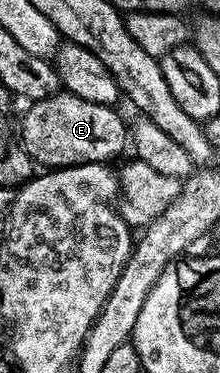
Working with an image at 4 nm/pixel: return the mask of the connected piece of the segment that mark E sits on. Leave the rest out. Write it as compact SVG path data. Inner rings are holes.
M57 92L48 98L42 98L31 103L27 107L24 119L20 122L20 138L23 149L33 160L33 163L42 165L44 168L59 168L61 166L81 166L87 162L111 163L111 158L116 158L123 152L124 146L129 145L130 130L120 119L119 109L96 104L90 100L82 100L82 96L67 92Z

